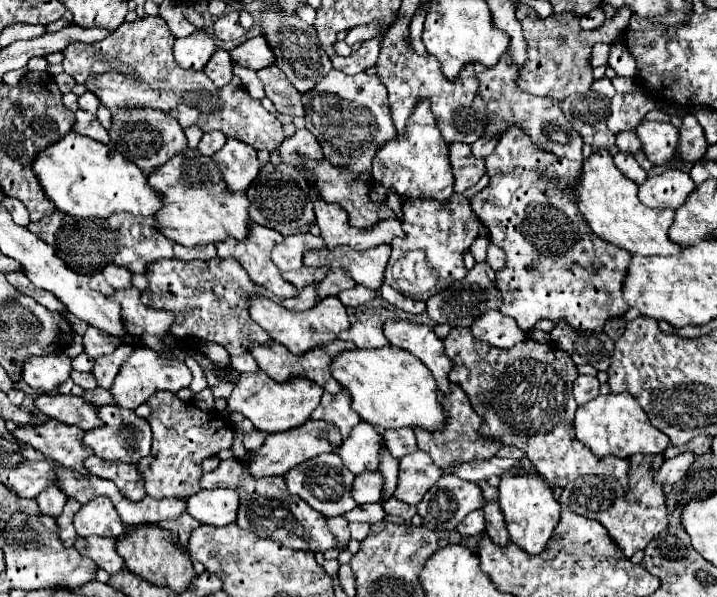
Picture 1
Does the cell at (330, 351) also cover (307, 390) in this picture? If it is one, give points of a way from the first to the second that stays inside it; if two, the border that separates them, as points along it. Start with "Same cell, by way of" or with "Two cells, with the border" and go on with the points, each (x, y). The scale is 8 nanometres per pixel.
Two cells, with the border (259, 370), (267, 373), (278, 383), (286, 382), (295, 376), (308, 378), (318, 383), (320, 387), (323, 387), (324, 391)

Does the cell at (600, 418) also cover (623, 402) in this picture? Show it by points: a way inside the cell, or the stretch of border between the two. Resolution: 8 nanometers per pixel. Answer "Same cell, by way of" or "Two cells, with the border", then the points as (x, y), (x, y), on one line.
Same cell, by way of (611, 411)

